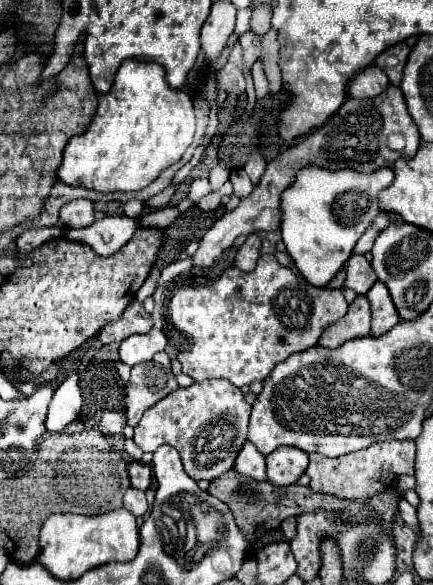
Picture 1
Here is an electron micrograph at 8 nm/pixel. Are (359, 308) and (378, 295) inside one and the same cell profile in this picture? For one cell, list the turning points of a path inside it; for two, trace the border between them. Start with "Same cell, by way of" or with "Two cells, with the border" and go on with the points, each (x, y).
Two cells, with the border (366, 294), (366, 297), (370, 302), (372, 314), (371, 334)

